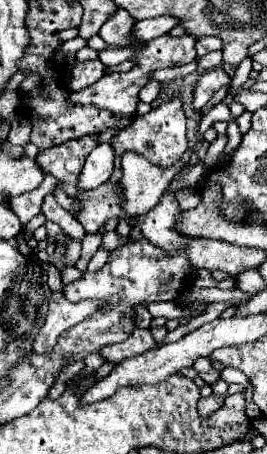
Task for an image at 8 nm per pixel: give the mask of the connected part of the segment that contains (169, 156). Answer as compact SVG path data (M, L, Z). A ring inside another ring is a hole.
M173 99L169 103L159 105L157 109L149 111L143 117L135 117L133 123L125 129L121 129L113 139L111 139L113 147L115 147L115 171L111 175L111 181L121 179L121 157L127 151L139 153L143 155L149 163L157 165L157 167L171 167L175 163L181 161L183 153L187 151L187 139L185 139L185 113L181 107L179 99Z

